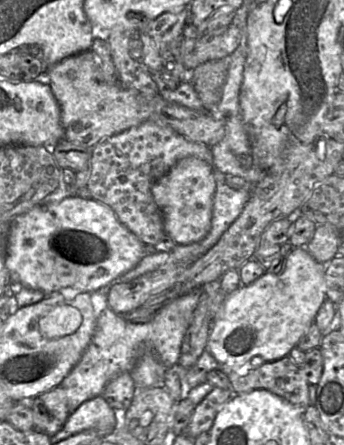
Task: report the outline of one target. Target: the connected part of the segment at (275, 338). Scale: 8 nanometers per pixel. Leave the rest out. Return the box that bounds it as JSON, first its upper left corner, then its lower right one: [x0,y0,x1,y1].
[206,247,326,375]

